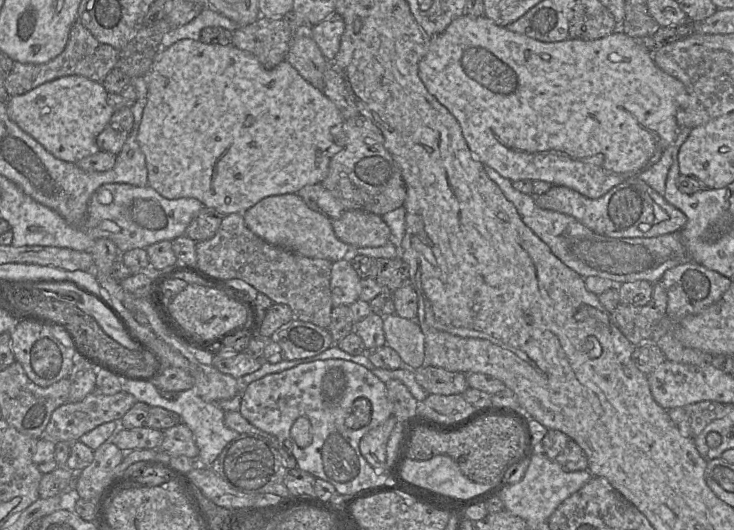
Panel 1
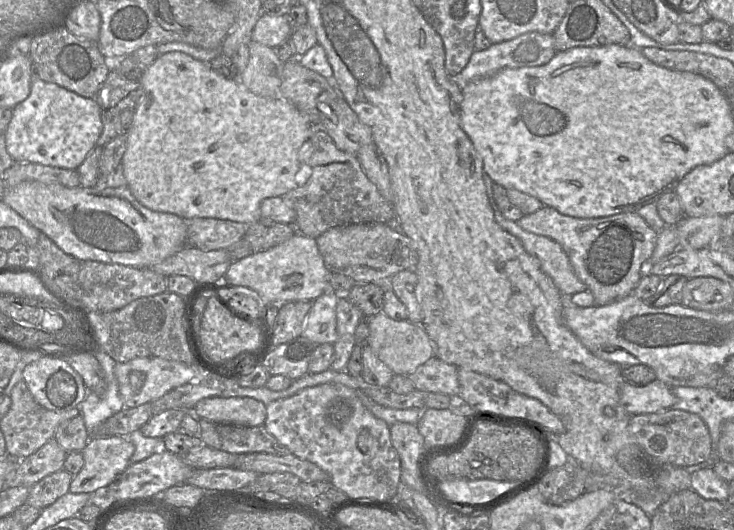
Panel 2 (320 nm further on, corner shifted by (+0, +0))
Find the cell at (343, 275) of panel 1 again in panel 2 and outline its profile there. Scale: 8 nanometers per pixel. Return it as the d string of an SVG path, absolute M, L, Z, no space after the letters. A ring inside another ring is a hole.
M326 291L312 302L302 334L315 344L334 344L338 336L336 307L339 296Z

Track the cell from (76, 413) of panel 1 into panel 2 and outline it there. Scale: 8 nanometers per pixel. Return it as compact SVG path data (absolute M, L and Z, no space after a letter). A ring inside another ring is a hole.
M53 438L46 442L32 455L20 460L16 471L11 472L5 488L32 487L44 477L63 469L67 452Z

